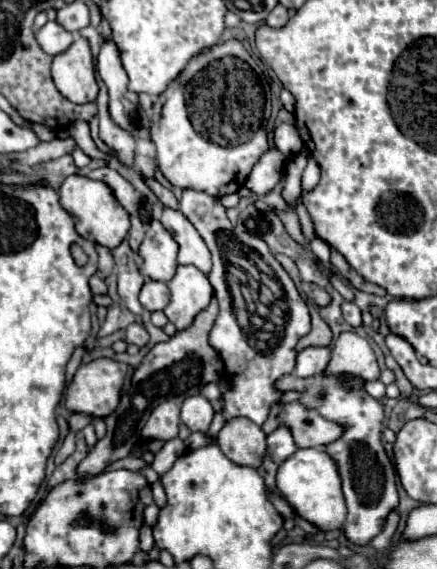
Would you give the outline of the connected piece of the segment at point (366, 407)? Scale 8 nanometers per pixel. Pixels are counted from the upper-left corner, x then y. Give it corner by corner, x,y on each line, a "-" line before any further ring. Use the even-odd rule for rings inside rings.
293,374
283,376
277,382
279,390
299,390
303,392
301,402
307,408
315,408
323,418
341,422
347,426
345,434
327,446
327,452
337,460
339,474
343,480
343,494
347,502
347,520
345,520
345,536
349,542
357,546
369,544
383,528
389,510
397,508
397,474
393,462
383,450
381,444
381,422
383,422
383,406
379,400
371,398
365,390
349,390
335,376
317,374
313,378
297,378

